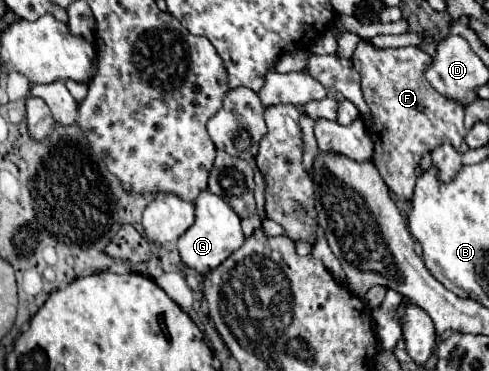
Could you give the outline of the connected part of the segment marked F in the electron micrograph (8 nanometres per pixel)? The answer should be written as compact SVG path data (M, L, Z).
M359 43L353 53L353 65L361 73L363 99L371 111L369 137L373 141L373 165L381 173L387 187L409 201L415 187L415 167L425 151L433 151L441 143L451 143L459 149L467 129L463 127L463 107L449 103L433 91L425 79L425 69L431 65L431 55L419 47L373 49Z

